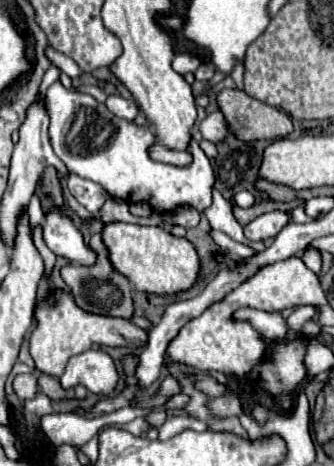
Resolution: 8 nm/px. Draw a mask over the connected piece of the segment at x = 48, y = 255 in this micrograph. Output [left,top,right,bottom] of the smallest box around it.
[34,227,56,277]

